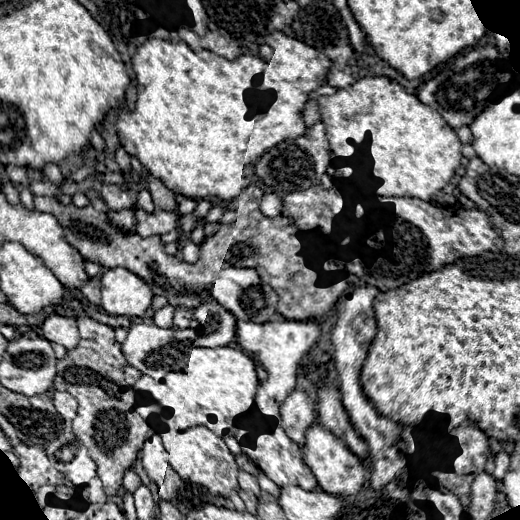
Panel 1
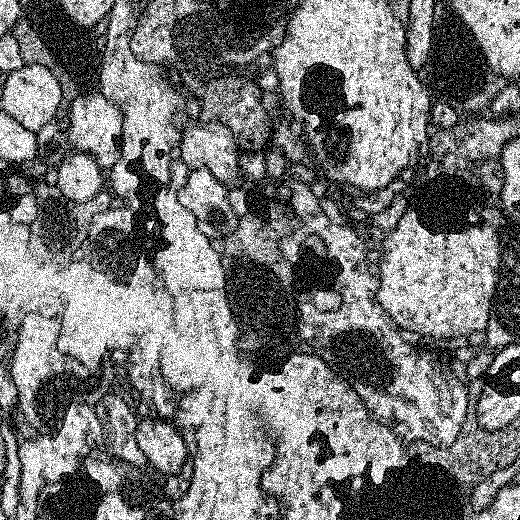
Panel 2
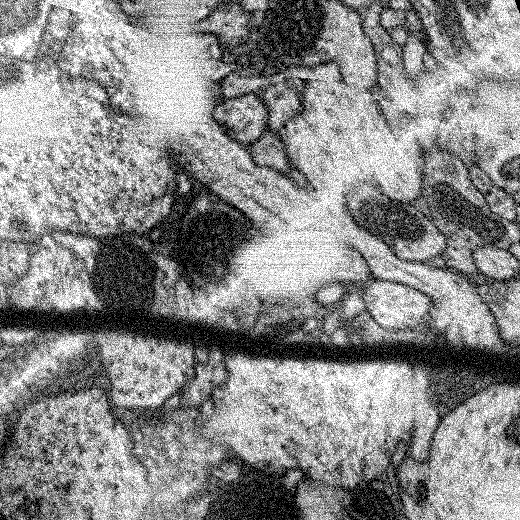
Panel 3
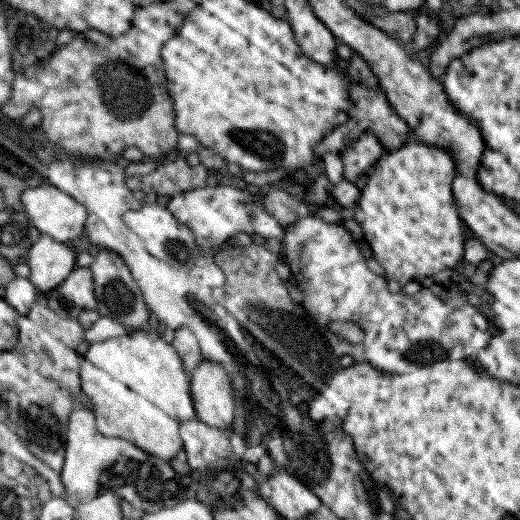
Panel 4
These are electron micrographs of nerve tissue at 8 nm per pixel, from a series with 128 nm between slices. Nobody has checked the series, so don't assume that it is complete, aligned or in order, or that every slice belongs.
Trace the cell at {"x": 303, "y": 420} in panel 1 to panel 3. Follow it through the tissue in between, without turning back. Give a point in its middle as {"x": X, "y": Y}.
{"x": 267, "y": 150}

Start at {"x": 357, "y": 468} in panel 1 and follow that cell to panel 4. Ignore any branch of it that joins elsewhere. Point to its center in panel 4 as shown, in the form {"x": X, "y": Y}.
{"x": 212, "y": 389}

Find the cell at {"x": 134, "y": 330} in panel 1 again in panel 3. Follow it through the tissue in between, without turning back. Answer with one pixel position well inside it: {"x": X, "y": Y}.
{"x": 407, "y": 231}

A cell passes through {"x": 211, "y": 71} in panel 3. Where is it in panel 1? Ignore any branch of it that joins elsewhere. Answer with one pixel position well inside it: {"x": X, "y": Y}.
{"x": 304, "y": 510}

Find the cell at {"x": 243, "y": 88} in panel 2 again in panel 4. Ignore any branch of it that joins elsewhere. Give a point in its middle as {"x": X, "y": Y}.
{"x": 173, "y": 178}

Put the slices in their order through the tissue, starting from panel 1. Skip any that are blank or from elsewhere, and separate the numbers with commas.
1, 3, 2, 4

